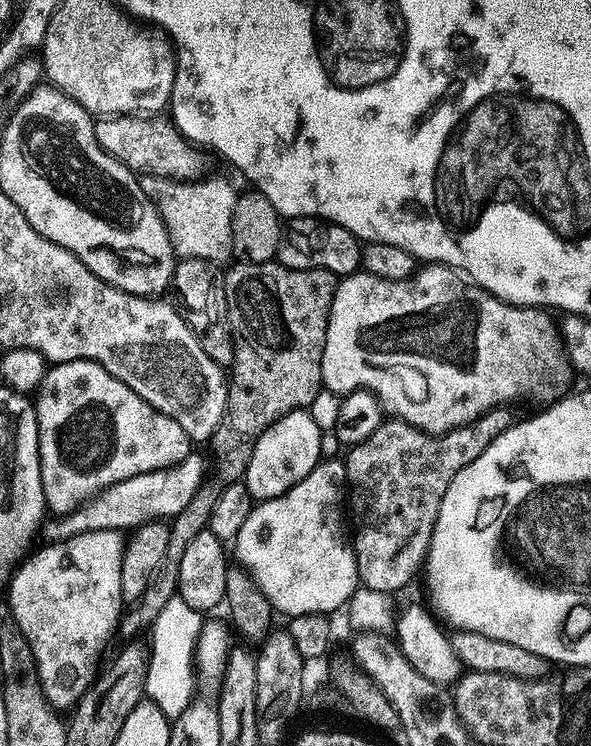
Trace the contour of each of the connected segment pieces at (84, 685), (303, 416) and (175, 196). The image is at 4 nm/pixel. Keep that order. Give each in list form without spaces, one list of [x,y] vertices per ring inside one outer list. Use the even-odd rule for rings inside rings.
[[[114,528],[83,532],[77,536],[71,536],[68,540],[48,542],[43,545],[45,548],[38,549],[12,576],[12,585],[8,588],[8,604],[12,607],[10,609],[11,618],[18,624],[21,636],[29,644],[34,662],[36,663],[37,674],[40,675],[40,682],[45,690],[45,696],[57,710],[64,710],[64,708],[67,708],[67,710],[71,709],[79,703],[80,697],[91,688],[94,683],[94,675],[92,676],[94,664],[107,644],[108,638],[112,634],[114,636],[117,631],[119,620],[126,608],[126,601],[122,594],[122,558],[124,557],[125,543],[125,537]]]
[[[297,410],[287,412],[281,420],[276,420],[256,440],[254,450],[250,454],[250,462],[244,471],[242,482],[250,490],[253,501],[273,500],[286,494],[314,466],[320,463],[321,430],[314,422],[311,411]]]
[[[140,176],[140,184],[143,190],[143,199],[151,202],[158,210],[162,222],[168,231],[168,237],[172,243],[172,249],[176,251],[177,257],[185,260],[204,260],[213,266],[227,265],[228,259],[233,259],[232,250],[232,223],[238,192],[235,192],[224,180],[158,180],[155,176]]]

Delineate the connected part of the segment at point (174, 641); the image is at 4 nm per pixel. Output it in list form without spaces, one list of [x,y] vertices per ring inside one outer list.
[[[179,594],[172,596],[162,609],[162,614],[153,622],[150,629],[150,655],[144,678],[144,691],[147,699],[158,705],[169,718],[180,716],[193,703],[192,695],[196,692],[197,669],[194,667],[196,643],[200,631],[206,623],[205,617],[186,602]]]

